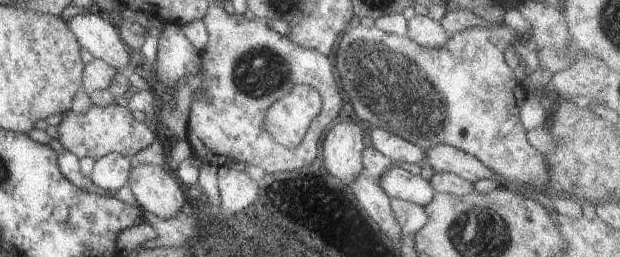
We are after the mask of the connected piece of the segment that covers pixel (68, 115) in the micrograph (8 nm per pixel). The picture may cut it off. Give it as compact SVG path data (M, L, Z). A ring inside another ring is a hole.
M117 102L107 107L92 104L87 114L82 115L76 115L68 108L61 115L62 123L56 126L60 135L58 141L64 150L79 158L92 157L93 160L98 160L109 153L118 153L130 159L158 139L158 135L146 122L137 121L128 106L123 107Z

